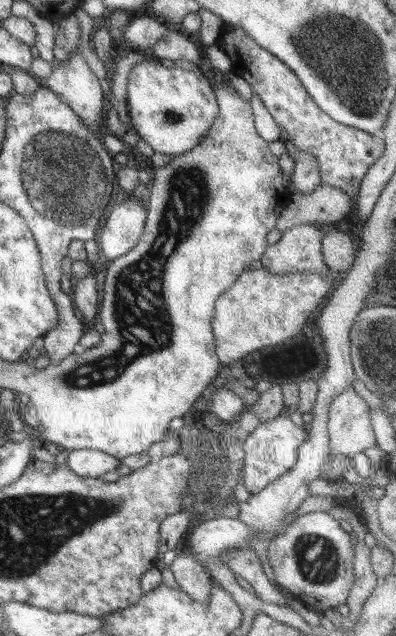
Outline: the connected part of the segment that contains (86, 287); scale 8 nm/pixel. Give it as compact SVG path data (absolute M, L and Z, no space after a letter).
M95 271L74 280L71 294L74 304L83 314L85 323L93 324L98 317L97 305L99 305L99 287L97 287Z

